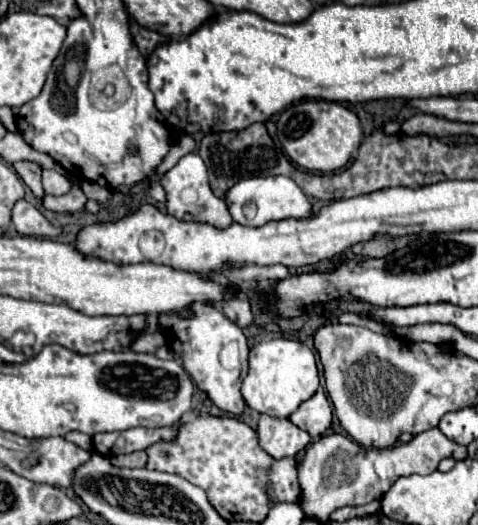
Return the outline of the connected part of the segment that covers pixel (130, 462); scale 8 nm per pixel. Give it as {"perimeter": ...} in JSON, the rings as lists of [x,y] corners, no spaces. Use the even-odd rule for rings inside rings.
{"perimeter":[[[131,452],[129,456],[113,456],[111,462],[115,466],[125,466],[125,468],[143,468],[147,462],[145,452]]]}

